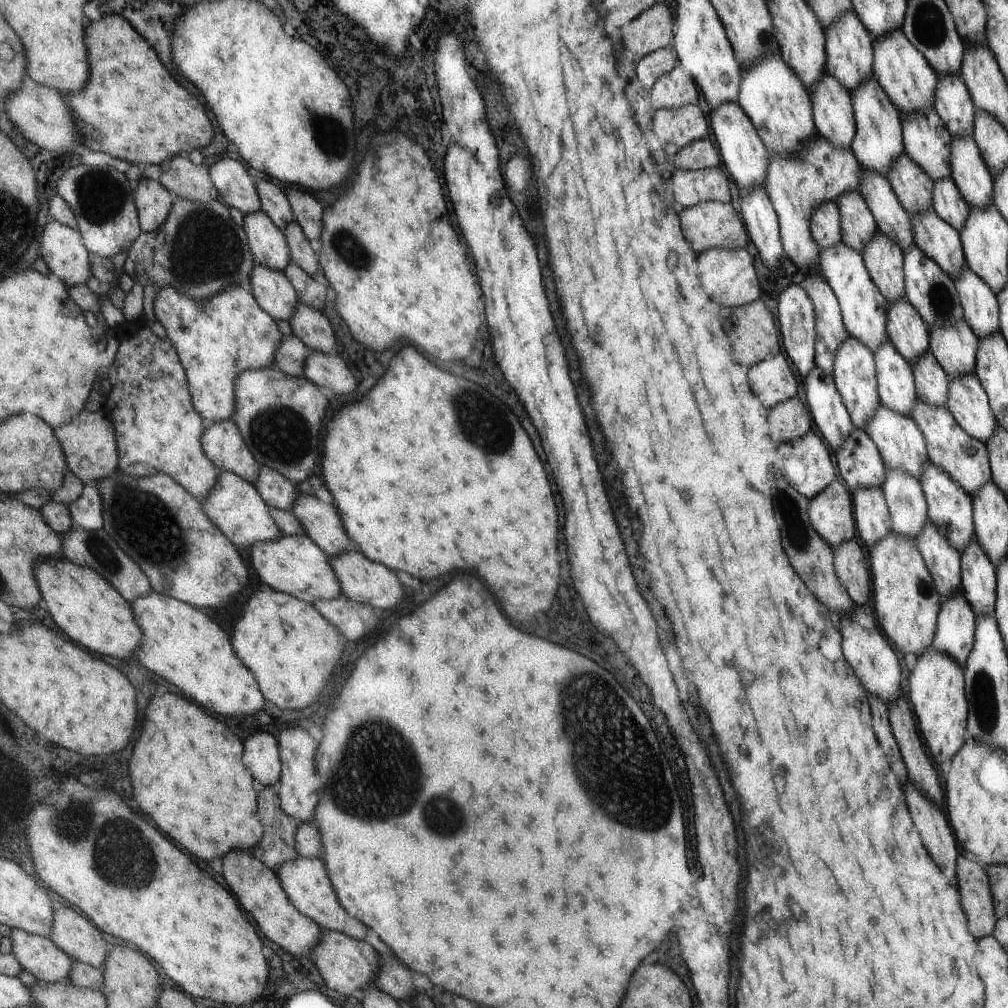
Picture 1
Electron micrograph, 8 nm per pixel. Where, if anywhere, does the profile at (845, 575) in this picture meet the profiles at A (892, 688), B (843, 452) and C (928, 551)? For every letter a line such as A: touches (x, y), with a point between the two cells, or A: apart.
A: touches (864, 609)
B: apart
C: apart

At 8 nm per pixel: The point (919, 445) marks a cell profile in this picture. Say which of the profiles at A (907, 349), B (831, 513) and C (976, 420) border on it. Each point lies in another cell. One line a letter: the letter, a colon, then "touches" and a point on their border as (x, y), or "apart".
A: apart
B: apart
C: apart

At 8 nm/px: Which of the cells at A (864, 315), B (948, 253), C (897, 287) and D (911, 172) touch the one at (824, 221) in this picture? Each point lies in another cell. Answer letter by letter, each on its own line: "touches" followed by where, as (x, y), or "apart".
A: touches (830, 245)
B: apart
C: apart
D: apart

